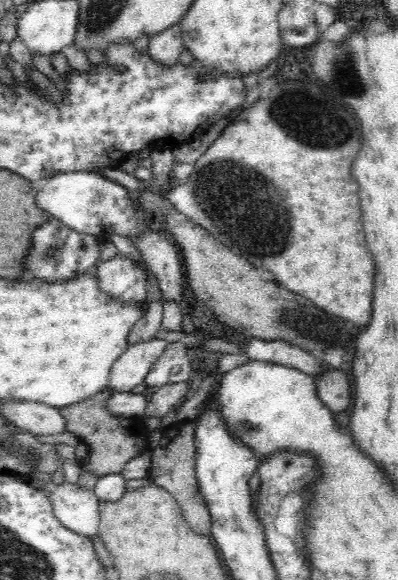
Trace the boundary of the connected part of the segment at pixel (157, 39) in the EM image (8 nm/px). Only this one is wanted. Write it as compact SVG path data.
M180 22L166 27L163 31L155 33L148 41L149 56L163 66L172 66L180 61L183 49L183 38L180 33Z

